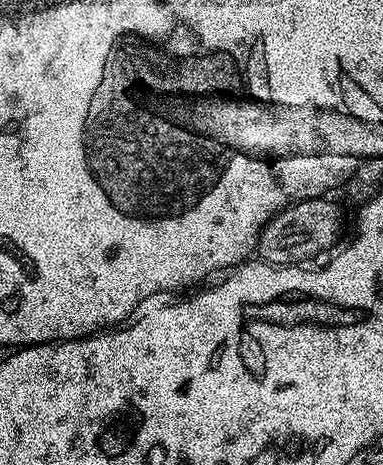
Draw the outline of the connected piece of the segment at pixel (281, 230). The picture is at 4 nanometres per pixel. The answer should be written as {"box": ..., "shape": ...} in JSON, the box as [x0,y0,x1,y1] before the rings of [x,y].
{"box":[256,197,341,267],"shape":[[[308,197],[306,201],[294,201],[286,209],[281,209],[257,237],[256,256],[270,267],[293,267],[308,253],[325,249],[341,233],[341,209],[335,202],[325,197]]]}

